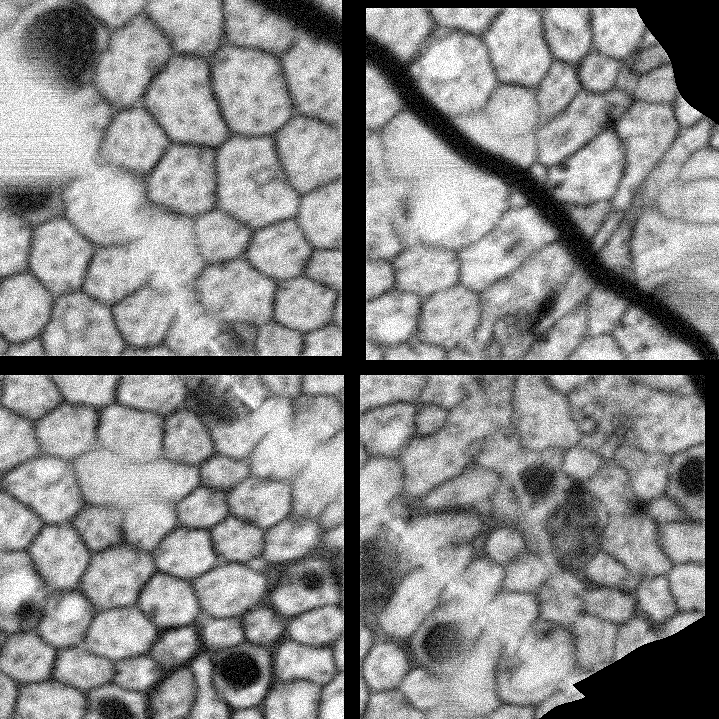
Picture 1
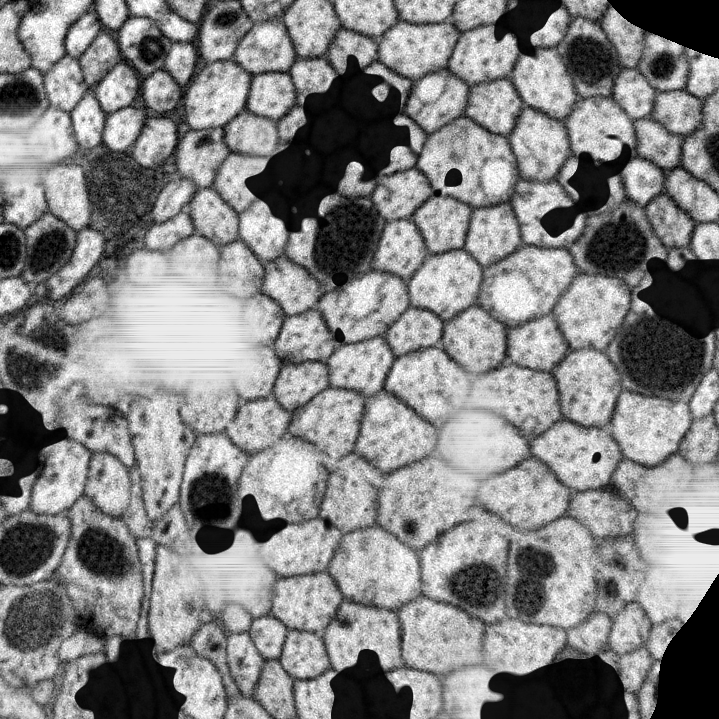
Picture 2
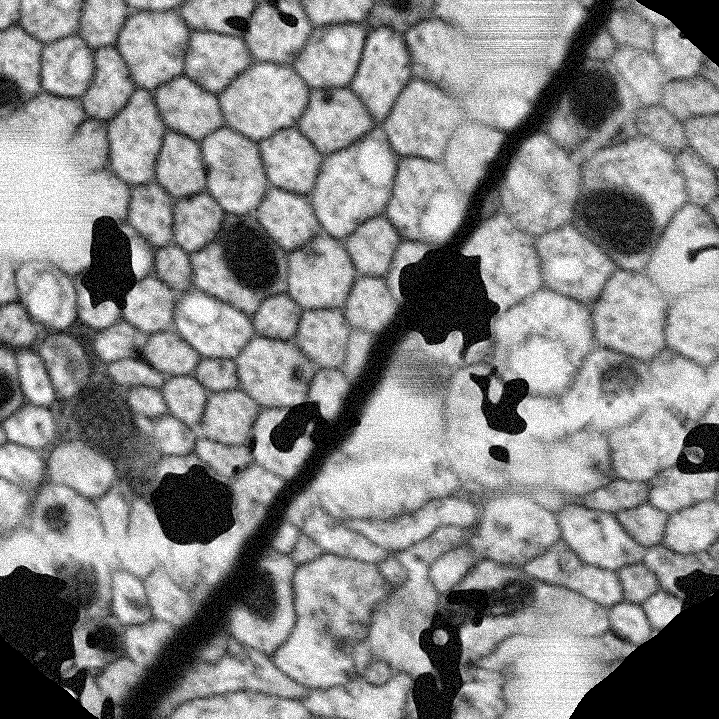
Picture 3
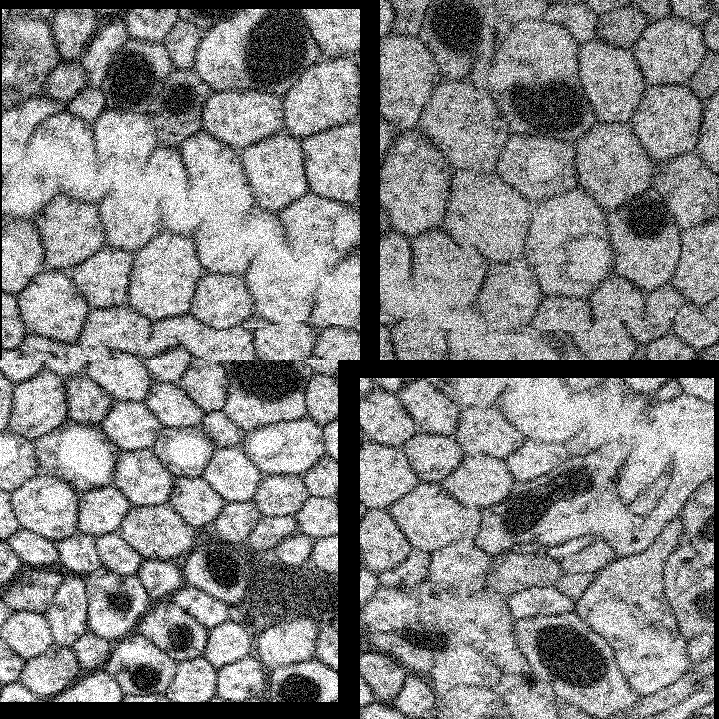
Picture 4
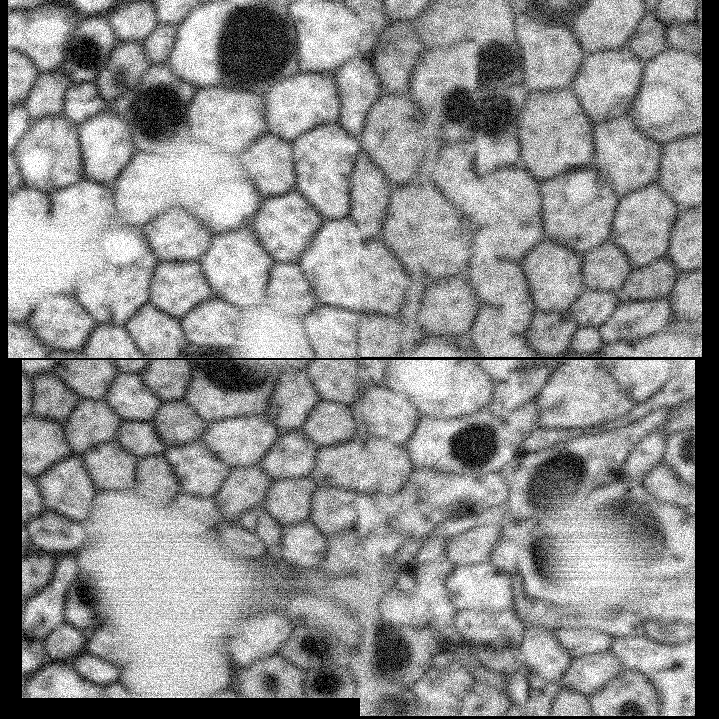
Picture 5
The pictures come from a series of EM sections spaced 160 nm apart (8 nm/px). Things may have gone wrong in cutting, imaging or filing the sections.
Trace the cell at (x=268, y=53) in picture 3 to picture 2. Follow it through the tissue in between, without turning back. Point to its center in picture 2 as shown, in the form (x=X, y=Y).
(x=541, y=146)

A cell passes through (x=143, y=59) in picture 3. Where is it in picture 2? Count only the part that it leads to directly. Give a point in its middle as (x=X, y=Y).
(x=483, y=53)

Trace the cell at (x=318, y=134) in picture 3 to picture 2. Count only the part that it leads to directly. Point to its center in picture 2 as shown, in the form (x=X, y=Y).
(x=494, y=233)

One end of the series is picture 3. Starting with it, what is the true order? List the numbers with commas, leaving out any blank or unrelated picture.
3, 4, 1, 5, 2

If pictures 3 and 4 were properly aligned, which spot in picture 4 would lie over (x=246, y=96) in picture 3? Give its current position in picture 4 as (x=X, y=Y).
(x=155, y=278)

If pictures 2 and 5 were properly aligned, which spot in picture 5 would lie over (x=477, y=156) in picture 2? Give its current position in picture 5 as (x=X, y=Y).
(x=100, y=274)

